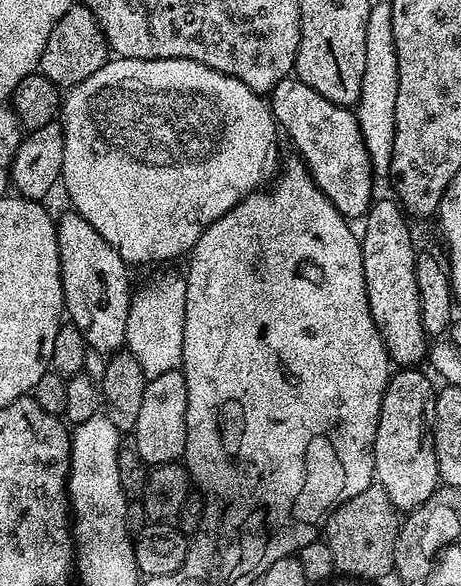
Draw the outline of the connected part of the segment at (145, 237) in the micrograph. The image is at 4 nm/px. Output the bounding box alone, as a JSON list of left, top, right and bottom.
[61,59,281,266]

